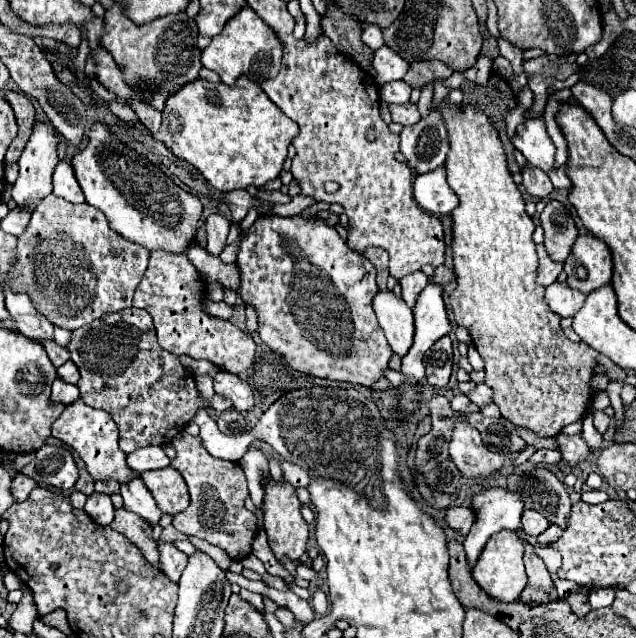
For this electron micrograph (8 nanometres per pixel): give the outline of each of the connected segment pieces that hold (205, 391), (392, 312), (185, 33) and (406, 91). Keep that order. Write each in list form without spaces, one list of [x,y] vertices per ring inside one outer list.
[[[208,374],[196,376],[196,386],[198,386],[198,390],[200,390],[200,394],[204,398],[210,398],[214,394],[214,390],[212,390],[212,376],[208,376]]]
[[[390,290],[376,292],[372,298],[372,308],[376,312],[378,324],[388,338],[390,348],[398,356],[404,356],[408,352],[408,346],[412,346],[412,310]]]
[[[114,4],[104,14],[104,34],[100,38],[100,46],[112,54],[114,62],[124,74],[124,82],[130,88],[144,88],[150,84],[152,90],[160,90],[168,86],[168,92],[174,94],[180,86],[194,82],[202,68],[196,36],[196,22],[190,20],[186,12],[168,14],[150,24],[136,26],[124,16],[122,6]]]
[[[392,82],[384,88],[380,88],[380,94],[382,94],[382,100],[384,102],[394,102],[394,104],[406,104],[410,100],[410,92],[412,88],[406,84],[406,82]]]

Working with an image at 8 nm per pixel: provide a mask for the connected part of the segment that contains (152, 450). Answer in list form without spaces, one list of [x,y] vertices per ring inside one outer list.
[[[150,446],[150,448],[138,448],[132,454],[128,454],[128,466],[132,466],[138,472],[146,470],[160,470],[170,464],[170,458],[164,454],[162,448]]]

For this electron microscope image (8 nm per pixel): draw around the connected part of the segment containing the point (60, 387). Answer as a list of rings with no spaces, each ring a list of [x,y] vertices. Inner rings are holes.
[[[60,378],[54,380],[52,384],[52,396],[50,400],[54,404],[64,404],[64,406],[70,406],[72,402],[76,402],[80,398],[80,392],[74,384],[66,384],[66,382],[60,382]]]

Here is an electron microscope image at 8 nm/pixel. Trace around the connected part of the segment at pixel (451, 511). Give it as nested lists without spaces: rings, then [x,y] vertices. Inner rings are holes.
[[[458,506],[458,508],[448,508],[446,512],[446,526],[462,536],[468,534],[472,522],[474,522],[474,512],[470,508]]]

